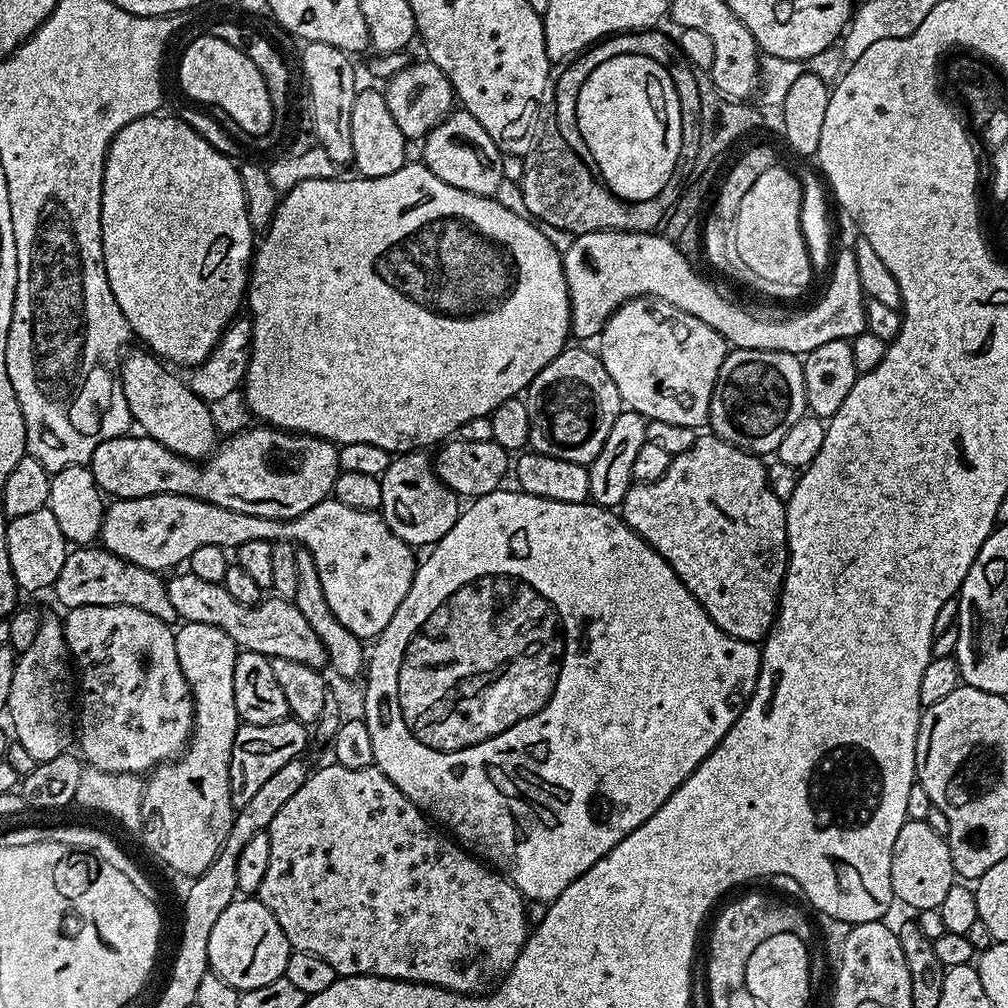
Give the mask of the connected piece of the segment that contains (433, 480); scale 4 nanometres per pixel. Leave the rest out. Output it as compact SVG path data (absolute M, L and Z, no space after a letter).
M424 450L397 455L380 477L382 502L379 511L390 530L413 546L437 544L450 530L450 526L454 526L462 511L461 497L440 481L433 457L428 455Z

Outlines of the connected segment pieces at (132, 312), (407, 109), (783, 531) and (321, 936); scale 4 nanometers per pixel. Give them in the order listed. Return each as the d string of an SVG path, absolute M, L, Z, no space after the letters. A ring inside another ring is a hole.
M164 115L143 116L134 122L123 124L122 130L118 130L118 134L112 140L112 145L108 148L102 178L102 214L100 215L102 254L106 278L110 282L114 302L118 302L118 310L122 310L126 322L132 327L133 337L152 355L160 357L165 362L171 362L173 365L195 366L207 358L210 350L220 340L221 334L227 330L233 320L237 319L239 312L236 311L245 303L248 273L254 255L254 230L246 214L246 194L242 194L239 167L235 163L232 165L230 157L223 156L206 137L199 136L186 121L179 120L176 116Z
M427 58L410 62L406 70L394 74L383 85L382 91L386 98L386 106L390 106L390 114L394 117L394 123L398 130L402 130L405 141L423 141L428 132L434 130L441 121L453 111L456 99L452 89L452 83L443 74L434 62Z
M715 434L707 435L697 435L694 446L690 446L690 450L672 457L670 470L666 470L666 474L662 474L662 478L658 478L656 482L646 482L645 484L633 483L624 499L622 515L624 521L655 552L662 554L662 558L666 558L666 562L670 562L674 574L678 574L678 578L684 583L686 590L690 590L690 594L694 594L694 598L698 598L698 602L708 611L712 621L721 630L739 640L760 642L763 641L769 630L771 630L772 623L776 621L776 613L780 606L780 594L784 591L784 575L788 572L788 514L786 504L785 501L776 497L774 490L770 490L770 486L768 485L768 469L765 461L760 461L763 459L759 455L743 452L738 446L726 443Z
M328 762L325 768L317 772L315 769L308 781L300 787L298 794L294 794L294 798L290 798L290 802L286 802L278 814L274 814L274 822L270 822L267 834L270 838L270 867L266 870L266 878L262 878L258 898L266 910L278 918L278 926L282 926L282 934L286 934L293 949L326 958L326 962L334 966L337 977L381 976L391 980L409 980L415 984L433 984L451 992L484 994L497 983L498 978L508 975L530 935L526 897L495 868L469 854L451 835L441 831L375 766L347 769L335 762Z

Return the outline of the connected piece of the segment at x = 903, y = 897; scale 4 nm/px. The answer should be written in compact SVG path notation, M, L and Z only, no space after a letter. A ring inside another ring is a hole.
M905 820L898 838L894 838L894 850L890 858L890 882L897 901L909 904L915 910L939 909L942 898L954 883L952 859L945 837L940 836L927 820Z

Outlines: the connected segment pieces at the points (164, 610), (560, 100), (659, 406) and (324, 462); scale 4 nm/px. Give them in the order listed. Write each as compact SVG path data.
M76 546L71 549L62 562L62 574L58 574L54 585L56 600L64 604L65 609L77 608L78 606L134 606L138 610L146 610L146 614L154 614L162 622L171 625L177 619L174 606L170 602L167 583L162 579L161 573L151 572L142 566L134 566L134 562L126 562L122 557L108 552L102 546Z
M659 27L637 28L635 32L618 32L614 36L606 36L603 40L593 44L592 47L585 48L575 58L569 59L561 67L565 68L557 76L555 73L554 83L550 88L550 104L552 100L552 112L556 115L554 132L555 135L566 138L566 146L570 146L570 150L574 150L574 154L578 154L578 158L582 158L582 162L591 165L592 155L586 142L582 142L582 130L578 130L578 106L576 105L578 94L582 90L586 78L590 78L590 74L594 74L594 70L598 66L602 66L602 62L610 62L610 58L615 56L645 56L658 62L666 70L666 74L670 74L670 78L674 82L684 129L691 130L697 122L702 122L704 107L702 106L702 98L698 98L697 69L688 63L687 58L682 54L679 43L673 37L671 40L666 33L660 31Z
M656 296L627 300L604 324L598 337L598 355L606 374L618 386L621 405L645 420L674 422L700 430L709 423L710 402L730 345L702 318L670 306Z
M252 426L241 433L231 433L225 437L207 457L205 464L190 462L185 456L179 456L146 435L125 434L102 442L98 450L94 450L90 469L101 493L117 500L146 498L154 494L178 494L222 509L271 520L300 517L331 495L333 484L341 472L337 445L320 436L286 432L271 426L256 427L260 428Z

